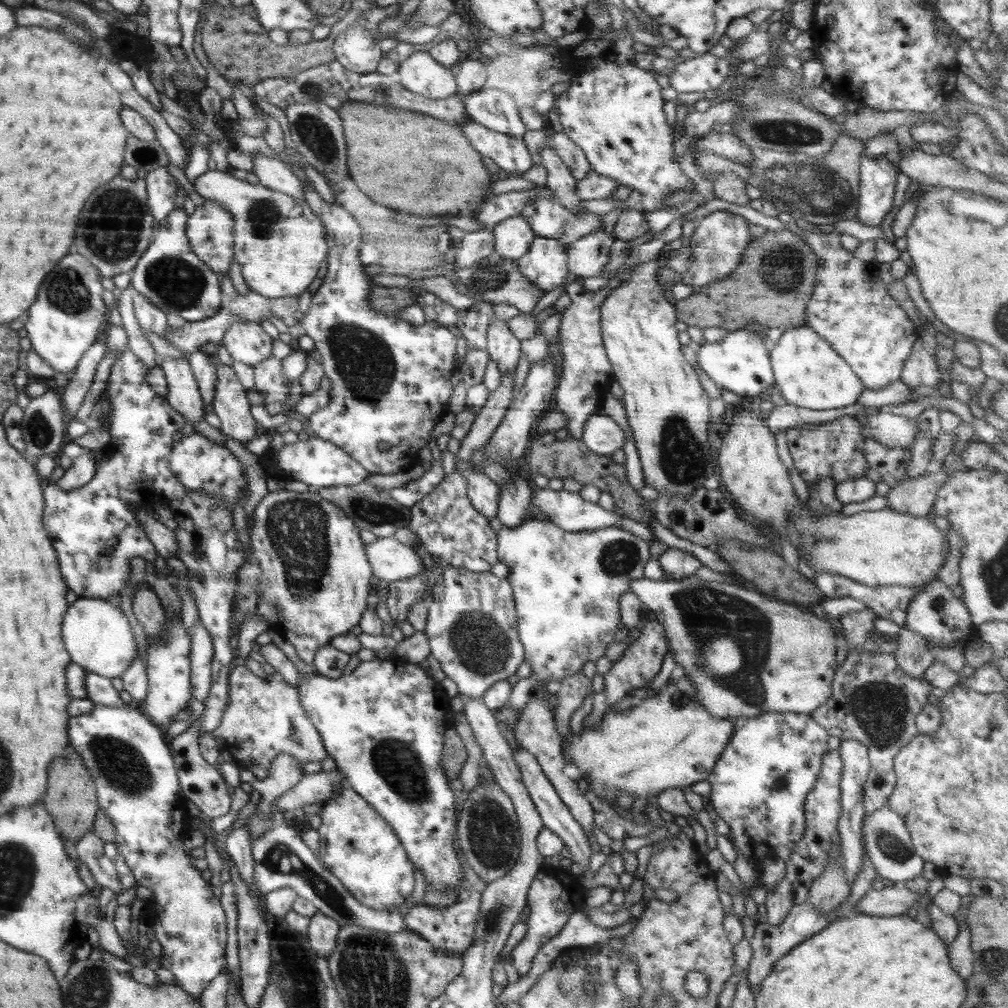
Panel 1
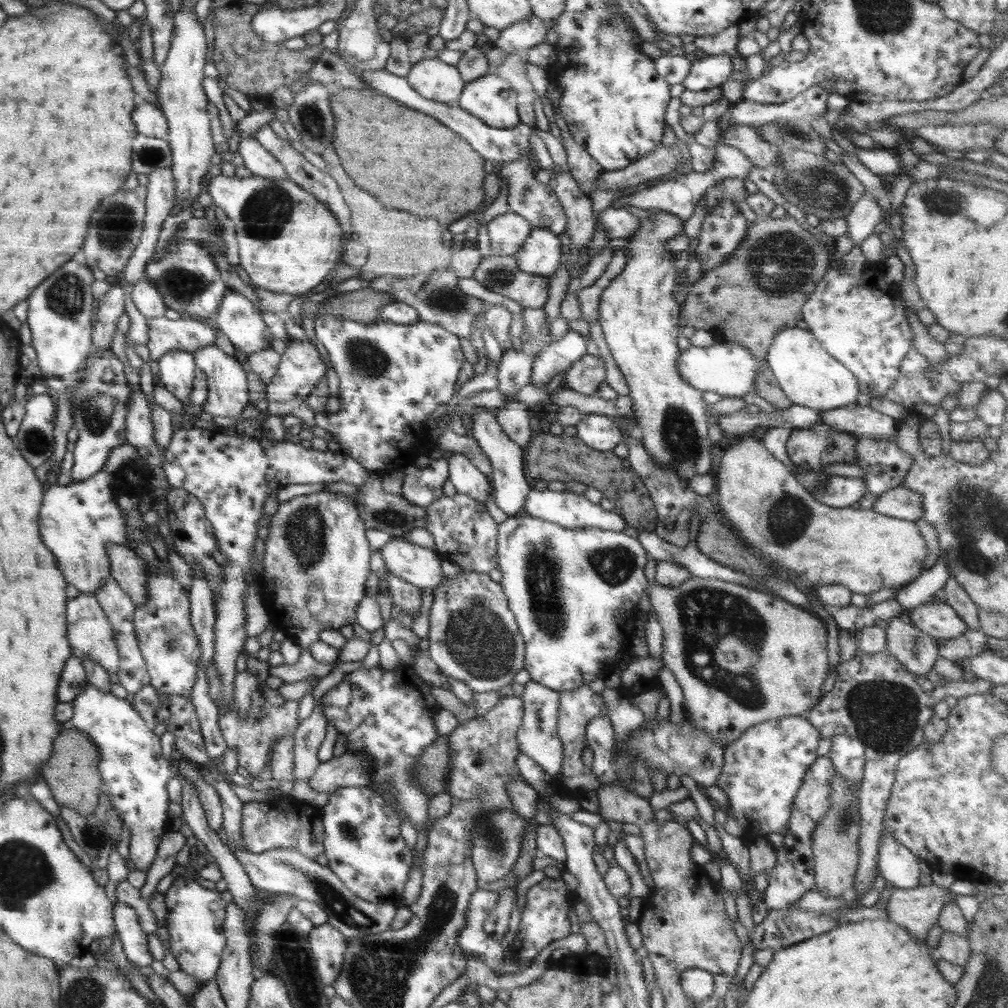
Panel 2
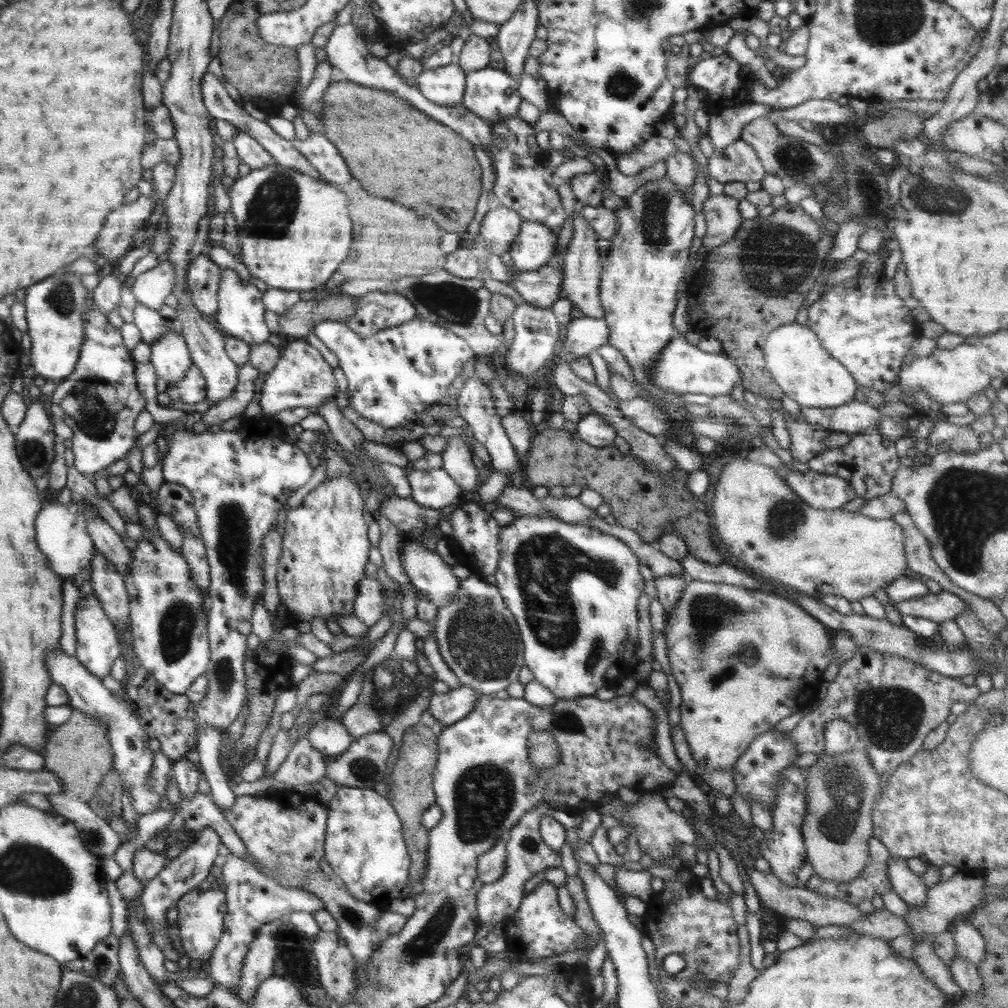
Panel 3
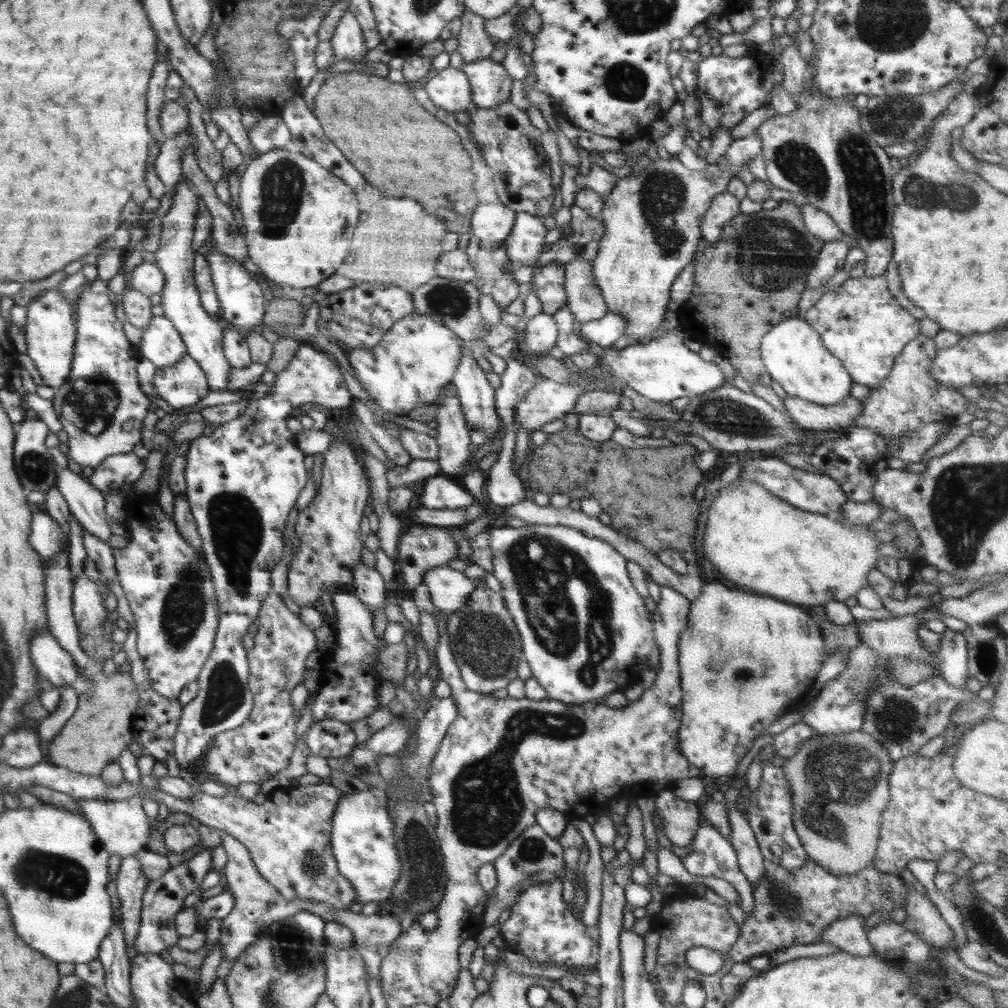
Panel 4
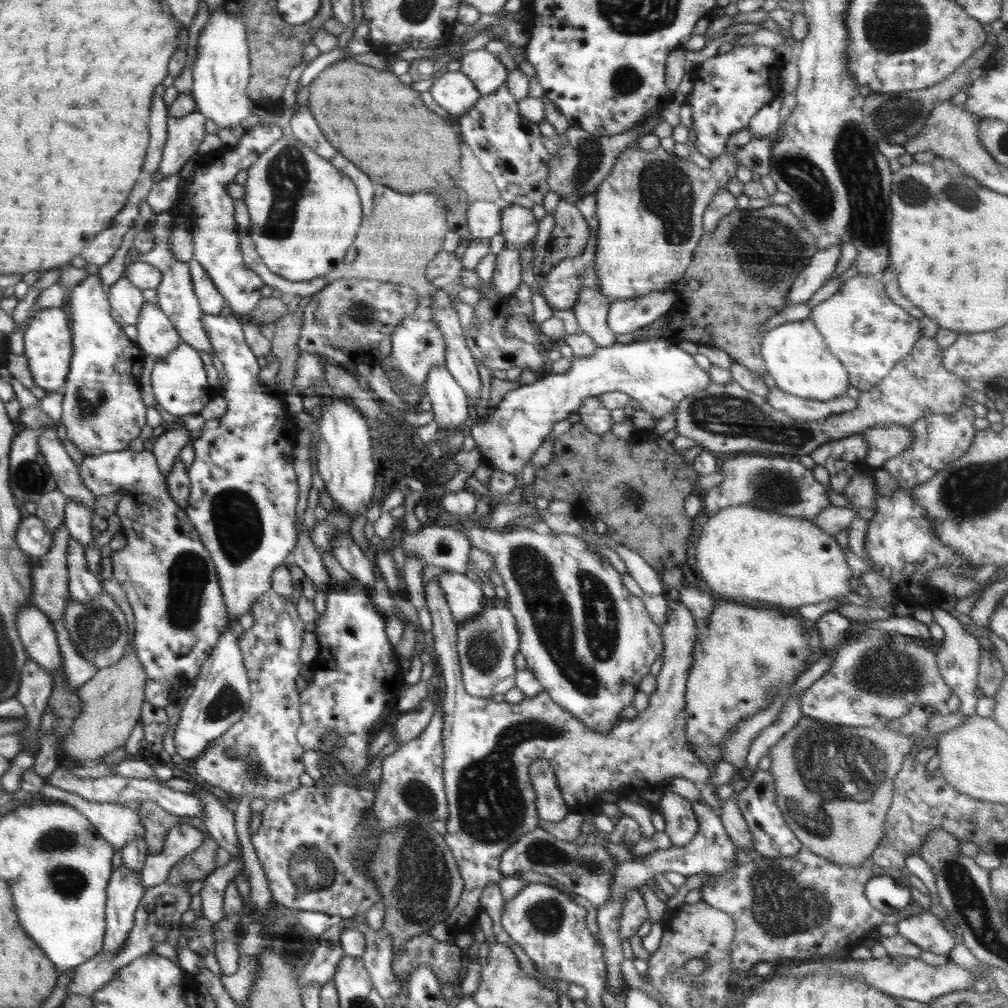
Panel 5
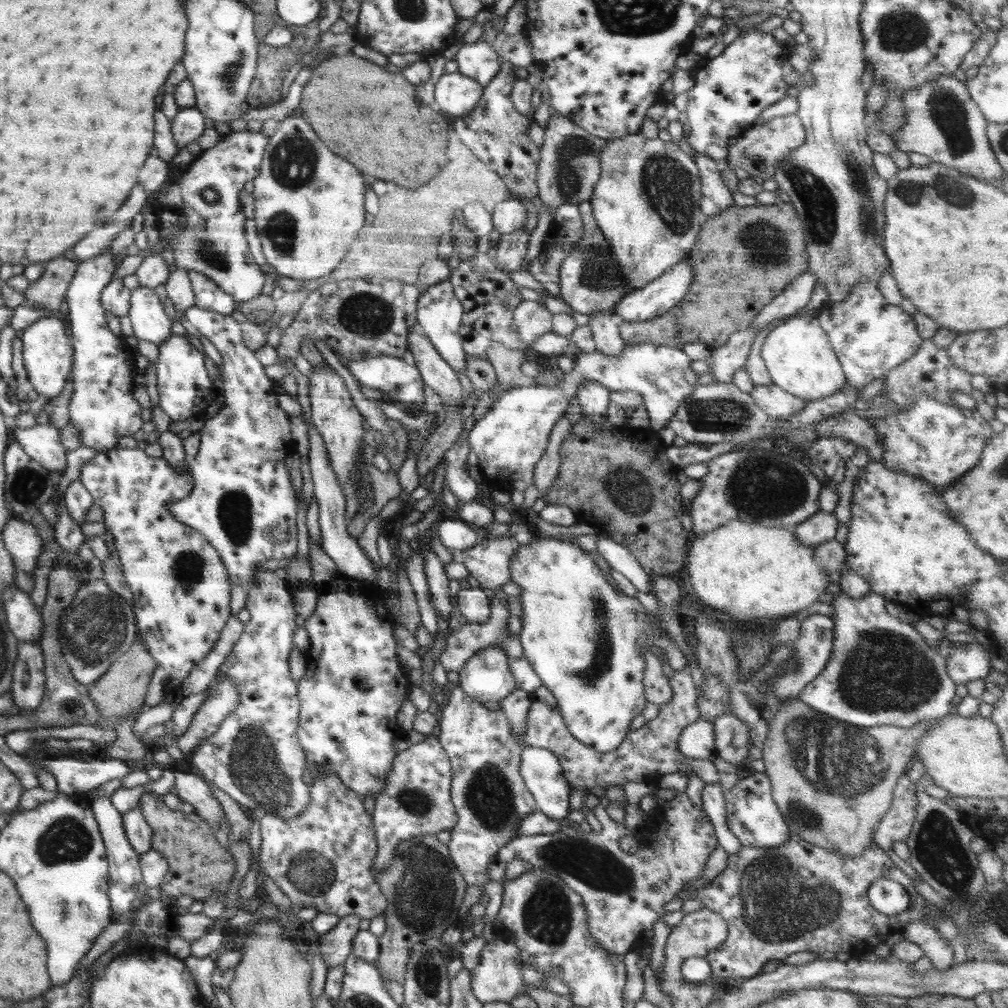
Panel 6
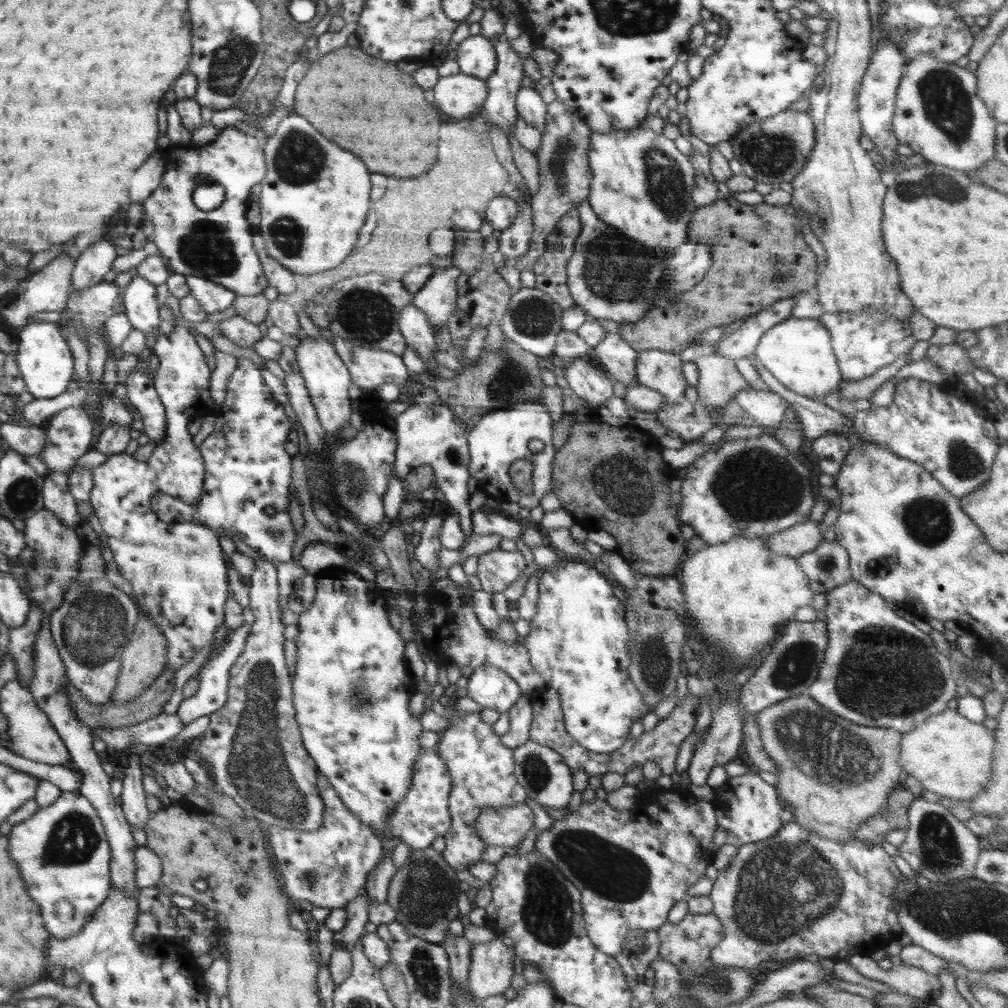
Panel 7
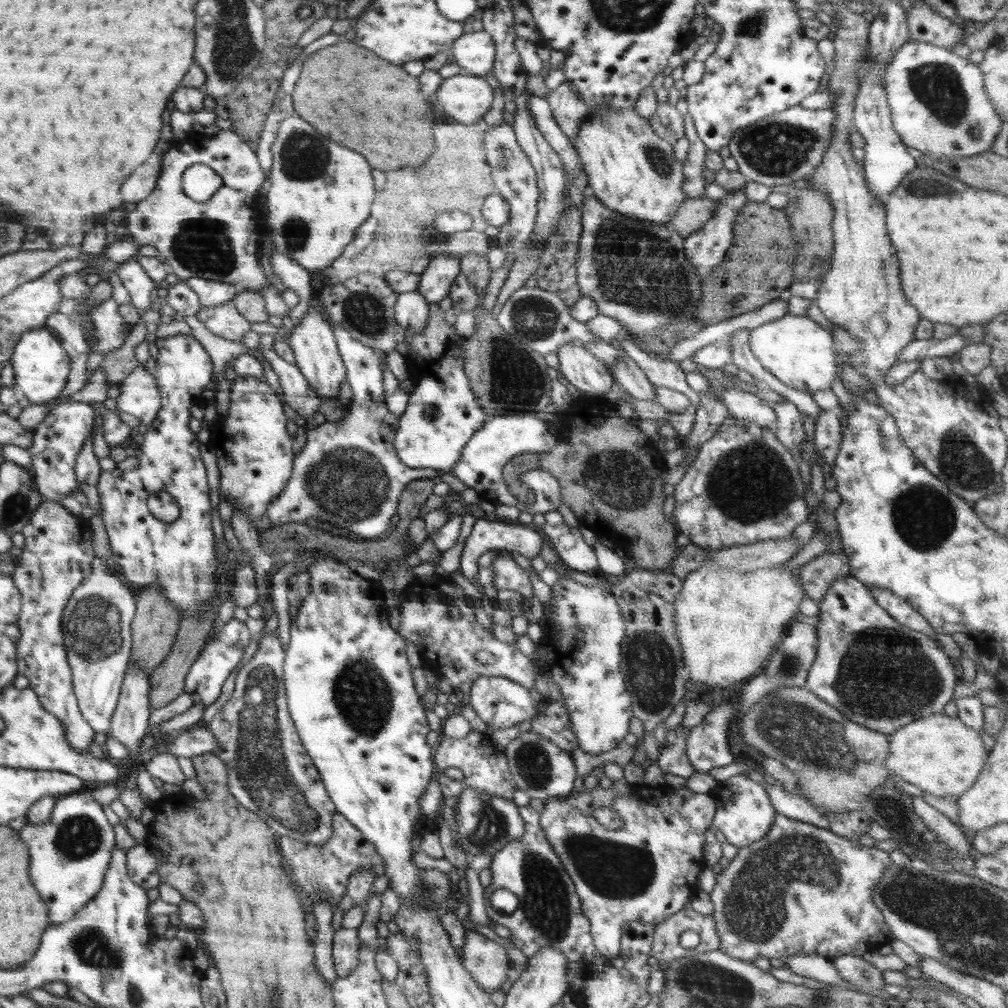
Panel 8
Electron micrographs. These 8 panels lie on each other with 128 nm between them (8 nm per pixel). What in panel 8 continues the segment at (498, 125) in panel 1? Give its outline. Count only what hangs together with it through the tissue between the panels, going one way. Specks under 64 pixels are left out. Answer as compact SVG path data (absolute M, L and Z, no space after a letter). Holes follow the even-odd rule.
M467 30L452 45L451 52L463 72L483 77L493 69L495 46L486 31Z

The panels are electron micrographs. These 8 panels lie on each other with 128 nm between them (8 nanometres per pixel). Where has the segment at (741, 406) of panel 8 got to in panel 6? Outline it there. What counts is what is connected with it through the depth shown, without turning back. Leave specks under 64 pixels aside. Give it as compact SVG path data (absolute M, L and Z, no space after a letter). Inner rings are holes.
M774 383L756 385L750 394L758 407L770 416L780 418L789 418L793 414L798 414L807 405L805 399L794 396Z

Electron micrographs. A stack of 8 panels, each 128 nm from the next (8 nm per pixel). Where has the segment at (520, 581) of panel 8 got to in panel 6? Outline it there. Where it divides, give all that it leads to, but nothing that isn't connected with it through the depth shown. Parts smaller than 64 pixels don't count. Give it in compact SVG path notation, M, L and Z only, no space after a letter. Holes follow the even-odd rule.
M489 538L487 542L453 553L454 562L462 562L469 575L492 590L510 582L510 563L519 543L514 538Z

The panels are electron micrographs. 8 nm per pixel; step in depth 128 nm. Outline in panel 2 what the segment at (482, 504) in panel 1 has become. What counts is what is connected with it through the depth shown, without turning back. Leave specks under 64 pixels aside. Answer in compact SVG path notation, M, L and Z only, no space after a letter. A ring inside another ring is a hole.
M455 453L449 460L449 480L458 493L484 503L492 494L490 477L482 474L466 455Z

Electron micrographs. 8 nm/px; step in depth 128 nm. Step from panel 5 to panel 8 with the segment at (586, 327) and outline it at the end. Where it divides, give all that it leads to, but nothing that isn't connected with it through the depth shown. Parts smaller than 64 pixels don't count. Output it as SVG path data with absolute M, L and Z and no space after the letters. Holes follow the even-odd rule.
M624 355L617 360L617 363L608 365L608 367L616 383L631 396L653 400L655 386L650 383L644 371L631 357Z

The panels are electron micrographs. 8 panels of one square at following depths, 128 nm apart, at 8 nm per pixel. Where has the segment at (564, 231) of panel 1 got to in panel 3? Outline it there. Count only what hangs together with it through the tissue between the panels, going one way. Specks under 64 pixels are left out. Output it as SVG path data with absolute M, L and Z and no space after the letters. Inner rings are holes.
M516 114L501 120L499 124L490 122L489 125L495 141L487 152L496 175L492 188L500 205L518 212L523 221L540 222L551 230L560 227L566 221L566 212L561 204L556 179L552 176L548 154L538 146L535 130Z

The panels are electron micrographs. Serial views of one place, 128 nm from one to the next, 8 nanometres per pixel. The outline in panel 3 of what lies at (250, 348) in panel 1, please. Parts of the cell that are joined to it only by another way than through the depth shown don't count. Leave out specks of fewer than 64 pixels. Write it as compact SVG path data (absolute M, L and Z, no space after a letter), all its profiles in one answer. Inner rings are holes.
M229 268L221 270L218 286L218 310L214 323L227 337L238 338L250 346L267 342L271 333L264 321L266 309L261 301L263 292L250 282L243 283L236 272Z

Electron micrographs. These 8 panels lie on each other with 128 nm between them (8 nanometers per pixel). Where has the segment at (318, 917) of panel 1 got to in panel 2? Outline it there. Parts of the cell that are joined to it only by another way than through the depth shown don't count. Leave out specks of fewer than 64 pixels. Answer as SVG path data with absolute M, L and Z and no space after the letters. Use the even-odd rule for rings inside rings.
M329 922L314 925L307 935L322 982L333 986L344 960L347 947L345 936Z

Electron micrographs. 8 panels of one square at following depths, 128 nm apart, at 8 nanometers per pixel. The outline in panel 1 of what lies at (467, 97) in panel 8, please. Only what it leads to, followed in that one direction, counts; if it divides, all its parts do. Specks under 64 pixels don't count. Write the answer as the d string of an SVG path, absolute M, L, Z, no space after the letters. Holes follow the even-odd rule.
M414 51L397 71L400 84L410 92L435 99L457 94L454 69L436 62L426 51Z

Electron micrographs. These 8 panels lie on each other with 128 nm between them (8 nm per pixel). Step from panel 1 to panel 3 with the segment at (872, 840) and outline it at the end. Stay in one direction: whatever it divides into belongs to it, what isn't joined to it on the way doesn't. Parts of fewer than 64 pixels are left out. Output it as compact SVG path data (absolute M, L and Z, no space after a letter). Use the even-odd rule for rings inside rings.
M889 859L887 875L892 889L904 902L913 907L921 907L927 899L927 886L922 878L910 871L904 859Z

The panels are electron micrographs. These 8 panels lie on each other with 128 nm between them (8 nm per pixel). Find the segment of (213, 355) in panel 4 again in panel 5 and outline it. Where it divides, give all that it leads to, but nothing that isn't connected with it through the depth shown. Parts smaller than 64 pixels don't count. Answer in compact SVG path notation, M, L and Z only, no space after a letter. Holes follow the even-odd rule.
M161 216L155 219L152 236L156 242L156 246L146 254L140 254L132 251L132 264L136 262L144 262L150 264L162 273L162 281L157 287L158 306L160 310L168 316L170 322L174 325L174 328L178 331L179 338L182 343L188 344L188 346L194 348L198 353L205 352L209 355L215 353L210 346L210 340L206 336L206 331L203 329L201 321L203 312L199 305L199 300L195 295L194 288L192 288L192 280L190 280L190 270L186 262L179 262L172 250L168 248L168 235L170 235L172 227L171 216Z

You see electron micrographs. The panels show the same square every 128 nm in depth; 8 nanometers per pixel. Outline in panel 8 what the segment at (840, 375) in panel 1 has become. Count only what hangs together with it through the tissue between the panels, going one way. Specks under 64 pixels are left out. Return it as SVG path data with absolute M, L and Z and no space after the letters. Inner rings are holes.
M786 314L751 329L749 346L752 354L786 386L812 393L831 388L836 376L836 359L832 348L833 338L808 316Z

